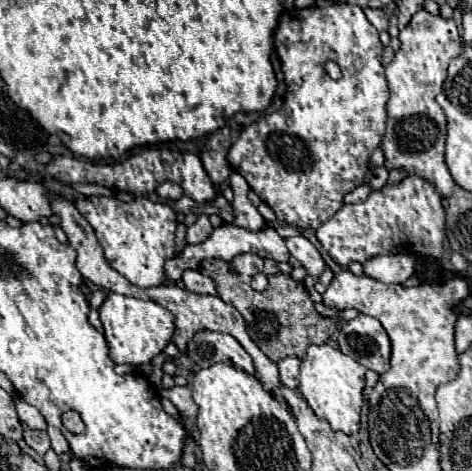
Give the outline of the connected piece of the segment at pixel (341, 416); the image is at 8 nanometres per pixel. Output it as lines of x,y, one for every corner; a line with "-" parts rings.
313,344
307,348
307,356
301,360
299,392
303,394
317,418
327,420
333,430
353,434
359,430
359,412
364,404
365,372
365,366
341,354
339,348
329,344

